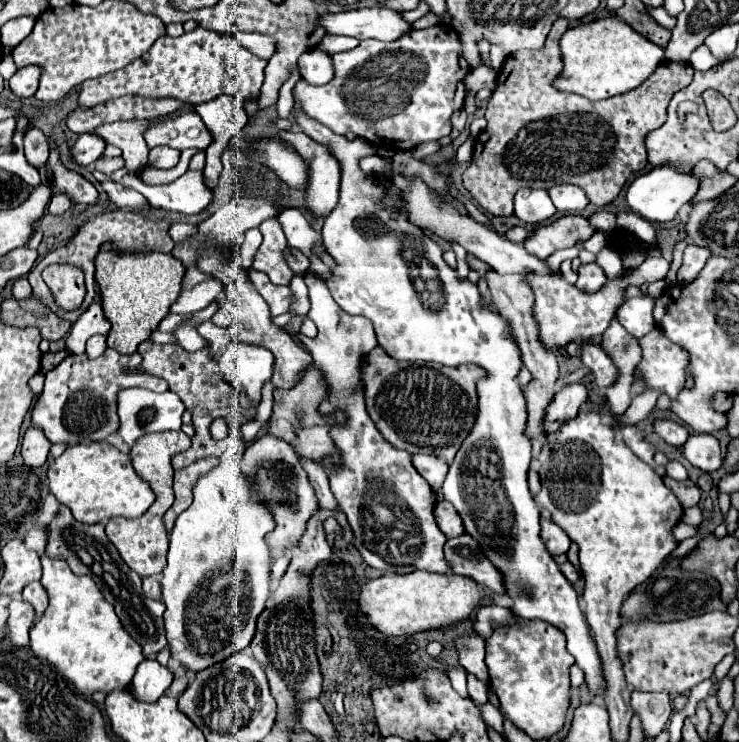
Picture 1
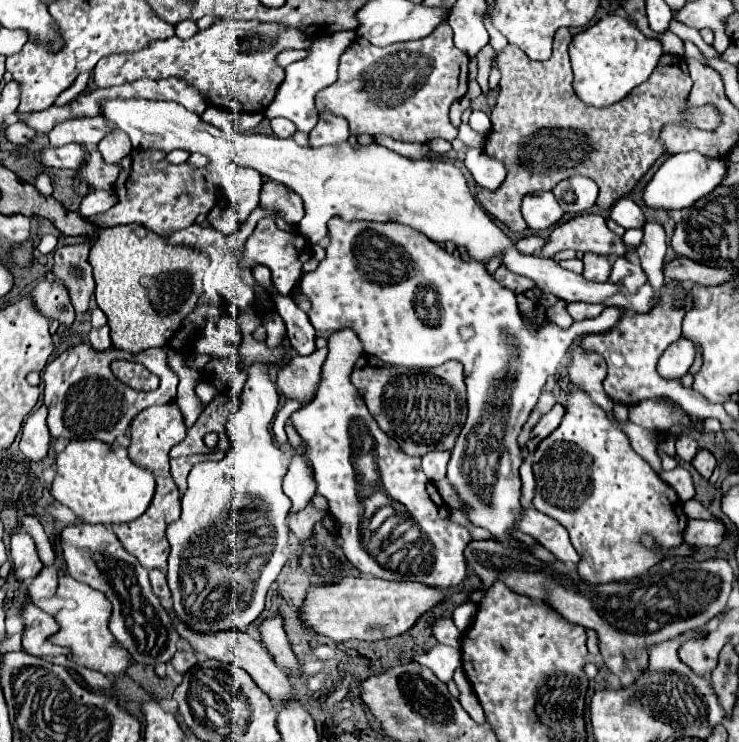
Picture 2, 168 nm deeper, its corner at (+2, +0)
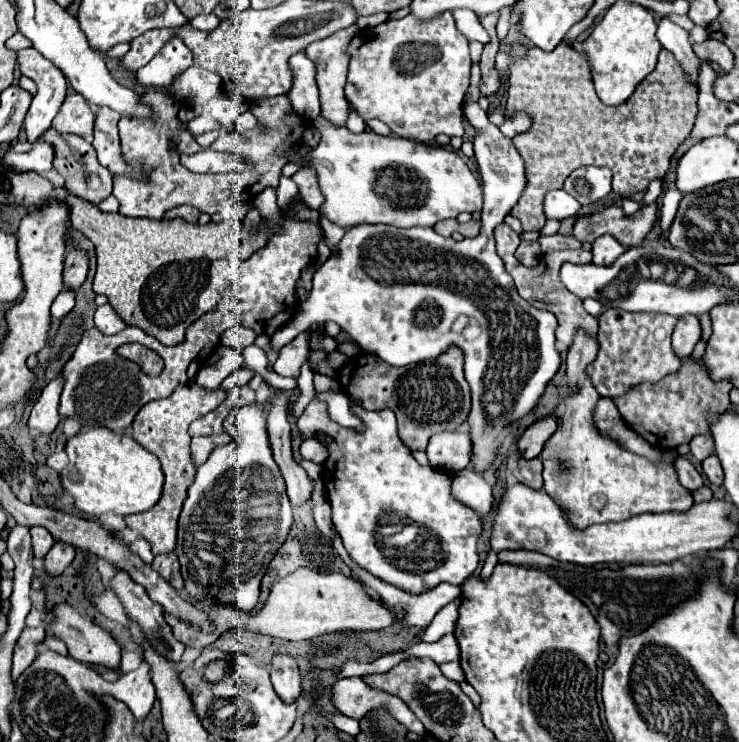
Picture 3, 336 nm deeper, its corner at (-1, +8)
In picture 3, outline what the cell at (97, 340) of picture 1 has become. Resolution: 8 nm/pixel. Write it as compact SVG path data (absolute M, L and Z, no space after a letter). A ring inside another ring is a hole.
M108 302L104 306L98 306L94 322L102 334L118 334L120 330L126 328L126 322L118 316L118 312Z

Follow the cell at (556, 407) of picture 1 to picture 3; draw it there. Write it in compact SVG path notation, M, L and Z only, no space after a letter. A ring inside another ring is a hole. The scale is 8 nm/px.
M550 416L532 424L518 440L518 452L522 454L522 458L538 458L546 440L550 440L550 436L556 432L556 428L558 428L556 420Z

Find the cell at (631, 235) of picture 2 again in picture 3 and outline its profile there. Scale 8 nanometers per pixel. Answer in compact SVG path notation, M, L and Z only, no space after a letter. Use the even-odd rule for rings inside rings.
M664 178L652 180L650 186L648 186L648 190L646 190L646 194L644 194L642 204L652 204L652 202L662 194L662 190L664 190Z

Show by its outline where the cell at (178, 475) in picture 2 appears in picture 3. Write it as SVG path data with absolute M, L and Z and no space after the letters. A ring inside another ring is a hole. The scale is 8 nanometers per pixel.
M222 432L222 434L214 434L214 436L196 436L192 440L192 458L194 458L194 464L204 464L210 456L210 452L216 448L216 446L224 446L230 442L230 434L228 432Z

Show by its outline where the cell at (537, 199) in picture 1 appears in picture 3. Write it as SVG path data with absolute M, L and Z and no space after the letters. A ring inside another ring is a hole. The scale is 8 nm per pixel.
M552 190L552 192L546 194L546 200L544 200L546 218L564 220L564 218L570 218L570 216L576 216L580 208L582 208L580 202L564 190Z

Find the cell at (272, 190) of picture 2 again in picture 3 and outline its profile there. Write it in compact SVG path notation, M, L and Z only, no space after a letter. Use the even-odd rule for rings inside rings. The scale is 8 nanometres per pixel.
M302 168L302 170L298 170L298 172L292 176L292 180L294 180L294 182L298 184L298 188L300 188L300 192L298 192L300 200L302 200L308 208L318 210L318 208L322 206L324 196L322 196L322 192L318 192L318 178L314 176L314 168Z

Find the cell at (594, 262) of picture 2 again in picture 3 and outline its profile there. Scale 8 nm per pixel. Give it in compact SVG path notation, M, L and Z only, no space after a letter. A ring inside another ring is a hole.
M604 234L600 236L596 242L594 242L594 248L592 248L592 254L594 254L594 264L612 264L622 252L626 250L626 246L622 246L614 236L610 234Z

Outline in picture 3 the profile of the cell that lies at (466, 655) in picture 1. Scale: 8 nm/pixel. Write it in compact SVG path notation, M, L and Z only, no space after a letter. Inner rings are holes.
M350 562L350 568L362 582L366 582L376 592L380 592L382 602L386 602L386 606L402 612L400 622L406 628L412 628L412 626L426 628L440 608L444 608L446 604L450 604L452 600L456 600L460 596L460 586L452 586L446 582L438 584L436 588L432 588L424 594L408 594L408 592L394 588L392 584L386 584L386 582L374 578L366 570L358 568L354 562Z

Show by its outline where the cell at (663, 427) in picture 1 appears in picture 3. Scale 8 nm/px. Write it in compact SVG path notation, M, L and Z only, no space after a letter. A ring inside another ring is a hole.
M694 436L692 442L690 442L690 450L692 450L692 456L702 462L704 458L708 458L712 452L714 452L714 442L712 442L712 436Z

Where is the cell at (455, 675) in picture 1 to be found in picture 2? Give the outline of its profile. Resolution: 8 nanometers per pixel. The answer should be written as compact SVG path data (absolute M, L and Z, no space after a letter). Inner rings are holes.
M437 644L435 648L431 648L429 652L425 652L423 656L413 658L415 662L419 662L421 666L429 668L429 662L433 662L433 672L441 682L449 682L453 680L453 672L461 666L459 664L459 650L449 648L445 644Z

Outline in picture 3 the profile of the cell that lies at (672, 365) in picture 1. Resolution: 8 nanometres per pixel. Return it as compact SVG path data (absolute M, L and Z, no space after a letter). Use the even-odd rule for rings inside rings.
M686 314L686 316L678 318L678 324L672 334L672 348L674 348L676 356L680 356L680 358L690 356L700 338L702 338L702 328L700 328L700 320L696 316Z

